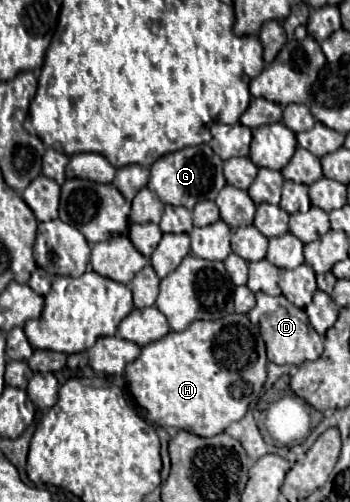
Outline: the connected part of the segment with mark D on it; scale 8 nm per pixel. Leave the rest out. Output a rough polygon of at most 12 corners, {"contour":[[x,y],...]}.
{"contour":[[257,293],[247,313],[267,359],[301,365],[323,353],[322,335],[283,295]]}

